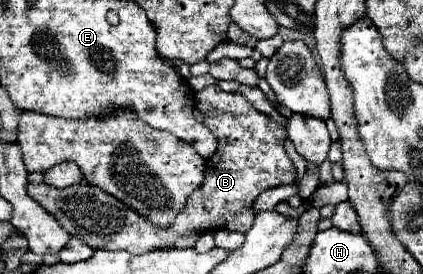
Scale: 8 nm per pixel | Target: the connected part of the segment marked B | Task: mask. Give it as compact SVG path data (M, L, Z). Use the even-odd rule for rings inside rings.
M218 85L198 91L196 107L204 115L204 125L216 135L218 149L210 159L206 159L202 185L188 197L184 209L176 215L172 225L156 227L130 205L88 183L80 183L74 189L54 189L44 183L28 183L28 195L32 195L32 199L38 201L48 213L52 213L70 235L80 237L94 249L146 253L160 247L192 247L206 231L230 229L246 233L254 219L254 199L264 189L294 183L296 169L284 149L286 127L274 121L270 115L248 107L248 101L242 93L228 93Z

